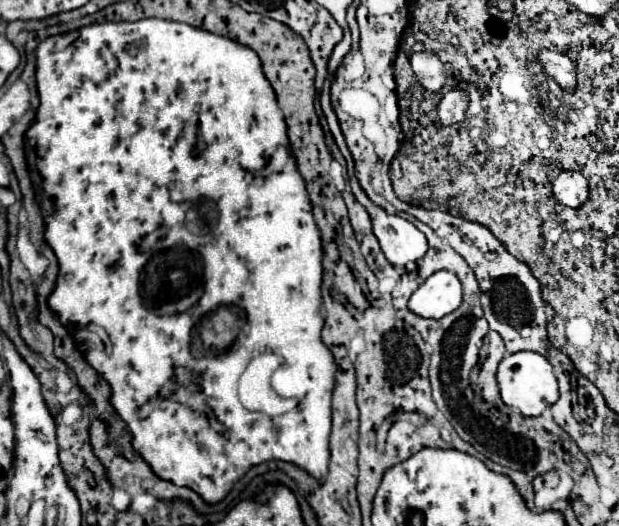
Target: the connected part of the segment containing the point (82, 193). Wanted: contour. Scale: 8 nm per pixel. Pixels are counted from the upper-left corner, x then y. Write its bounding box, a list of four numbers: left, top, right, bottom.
[26,19,336,503]

